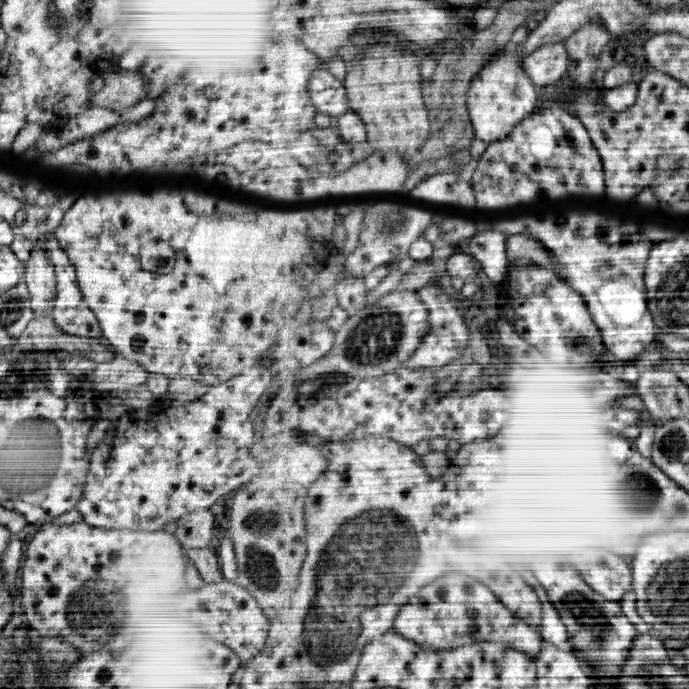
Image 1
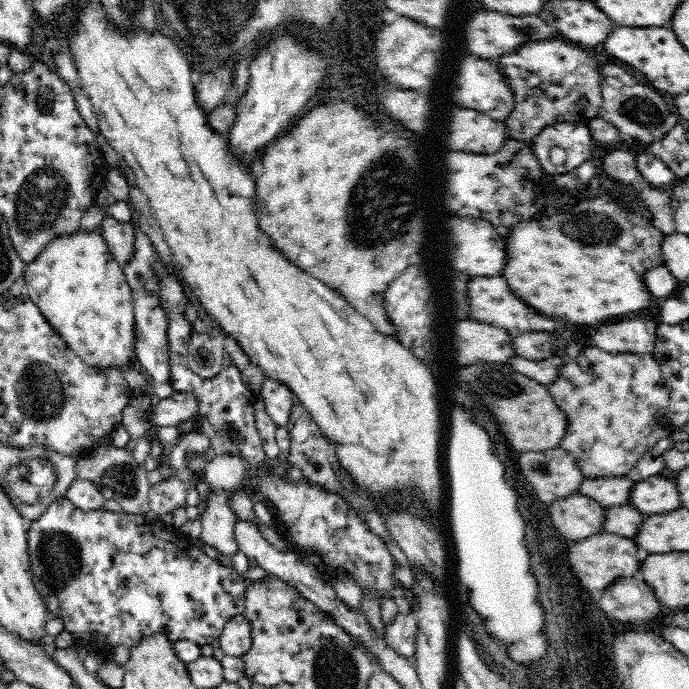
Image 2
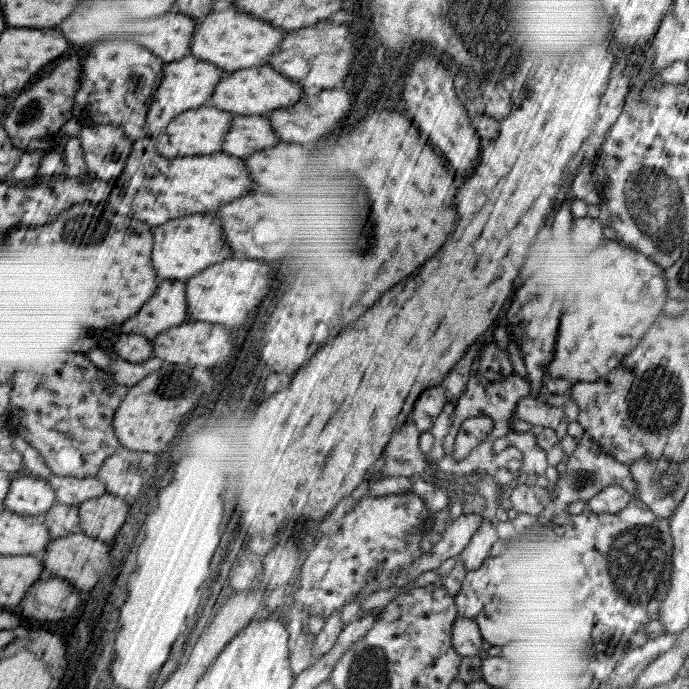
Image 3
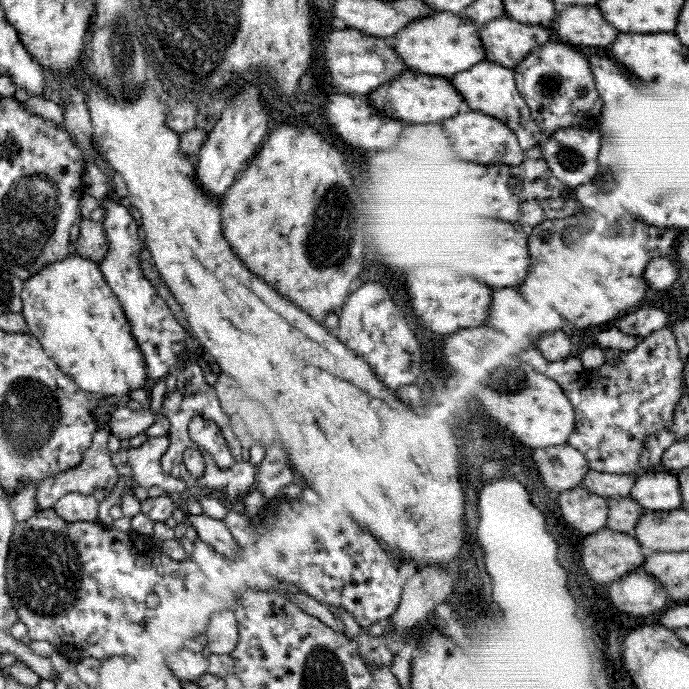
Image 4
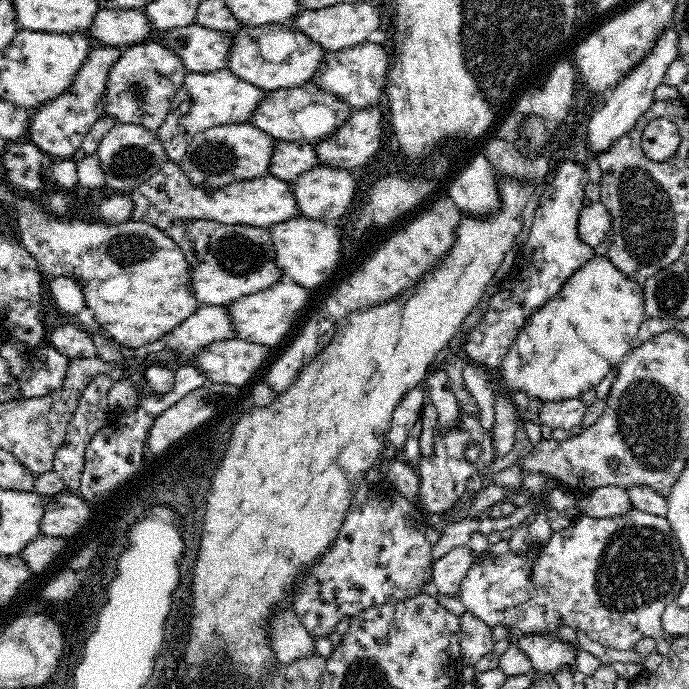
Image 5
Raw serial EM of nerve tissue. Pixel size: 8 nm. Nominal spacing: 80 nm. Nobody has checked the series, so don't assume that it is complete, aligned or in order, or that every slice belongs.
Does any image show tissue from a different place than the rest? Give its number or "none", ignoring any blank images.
1

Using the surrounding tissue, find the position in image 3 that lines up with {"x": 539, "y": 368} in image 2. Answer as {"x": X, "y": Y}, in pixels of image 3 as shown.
{"x": 129, "y": 369}

